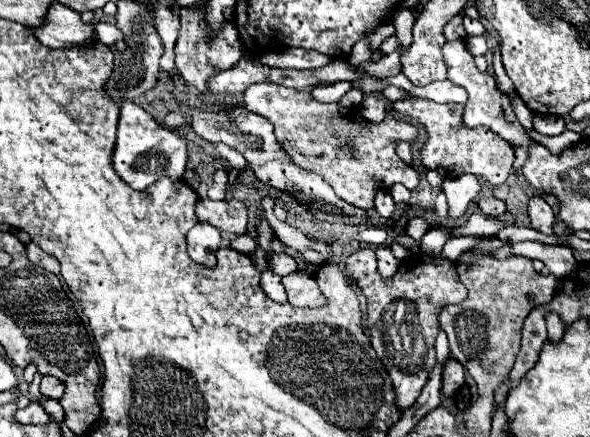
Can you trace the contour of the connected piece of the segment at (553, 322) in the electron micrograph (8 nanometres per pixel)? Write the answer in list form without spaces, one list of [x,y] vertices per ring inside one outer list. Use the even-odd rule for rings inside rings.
[[[549,314],[549,316],[547,316],[547,328],[549,328],[549,342],[553,342],[553,344],[561,342],[563,332],[565,332],[565,326],[563,326],[563,322],[559,320],[557,314]]]

